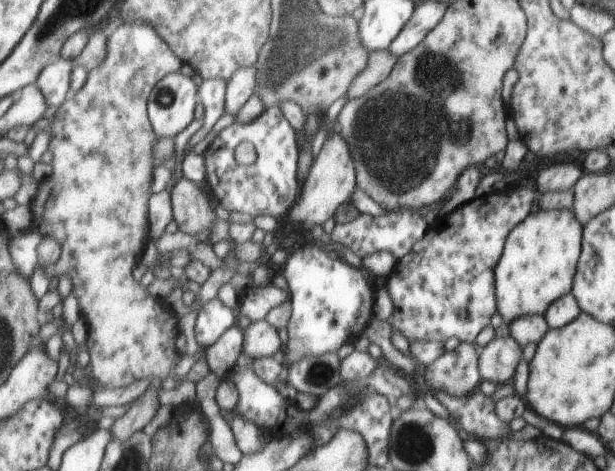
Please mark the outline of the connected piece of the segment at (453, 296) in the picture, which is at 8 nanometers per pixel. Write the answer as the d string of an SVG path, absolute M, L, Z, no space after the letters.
M518 185L496 191L491 190L486 194L482 194L478 199L474 197L466 203L461 203L443 217L437 216L435 221L428 225L426 233L412 245L410 251L408 251L404 257L400 257L400 259L396 260L395 267L385 278L384 286L390 297L390 301L392 301L392 313L389 319L392 333L398 331L398 333L404 335L407 341L412 342L438 341L438 343L440 343L446 341L446 339L457 338L460 342L472 343L472 341L476 339L476 335L482 331L482 327L488 325L490 317L492 317L494 311L496 311L496 309L494 309L493 269L502 253L506 235L510 233L512 227L517 226L518 223L522 222L522 219L525 219L526 215L530 213L530 207L532 207L534 199L536 199L536 193L534 193L532 189L526 189L525 186Z

